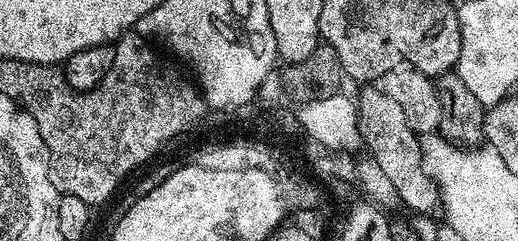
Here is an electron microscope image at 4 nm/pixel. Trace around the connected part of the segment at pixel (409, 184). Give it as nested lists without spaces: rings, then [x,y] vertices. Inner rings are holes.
[[[364,88],[358,97],[358,125],[363,145],[368,146],[367,153],[378,162],[382,171],[397,189],[401,203],[416,210],[417,215],[435,215],[440,206],[440,190],[424,167],[424,157],[420,151],[420,138],[410,128],[402,108],[383,88]],[[376,89],[376,90],[372,90]]]

